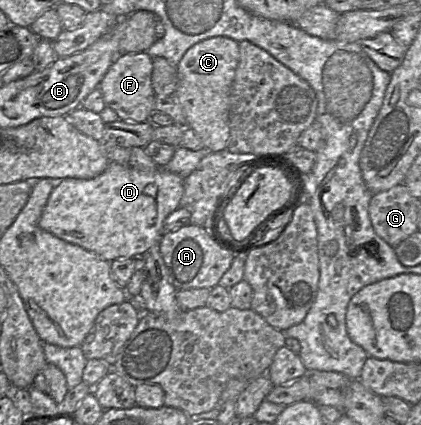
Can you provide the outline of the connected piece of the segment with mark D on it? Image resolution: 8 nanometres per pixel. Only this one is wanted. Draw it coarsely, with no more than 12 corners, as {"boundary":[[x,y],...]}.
{"boundary":[[111,162],[52,190],[41,229],[100,258],[142,257],[184,178]]}

